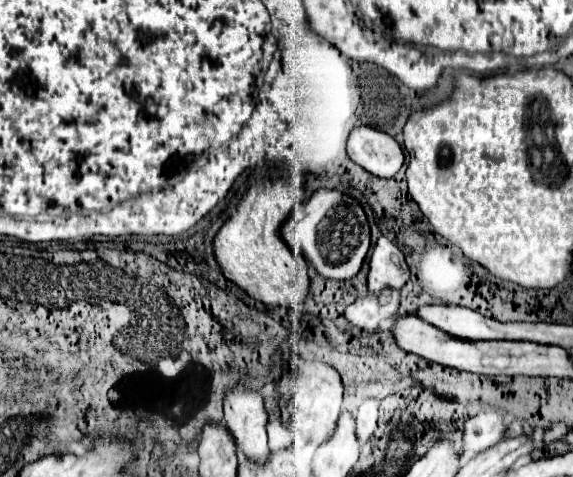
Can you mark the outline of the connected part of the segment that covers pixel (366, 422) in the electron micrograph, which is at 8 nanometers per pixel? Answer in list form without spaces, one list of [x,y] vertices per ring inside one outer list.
[[[380,400],[366,401],[360,409],[358,409],[358,415],[356,415],[356,437],[360,443],[366,443],[372,433],[376,431],[376,419],[378,419],[378,409],[380,406]]]

